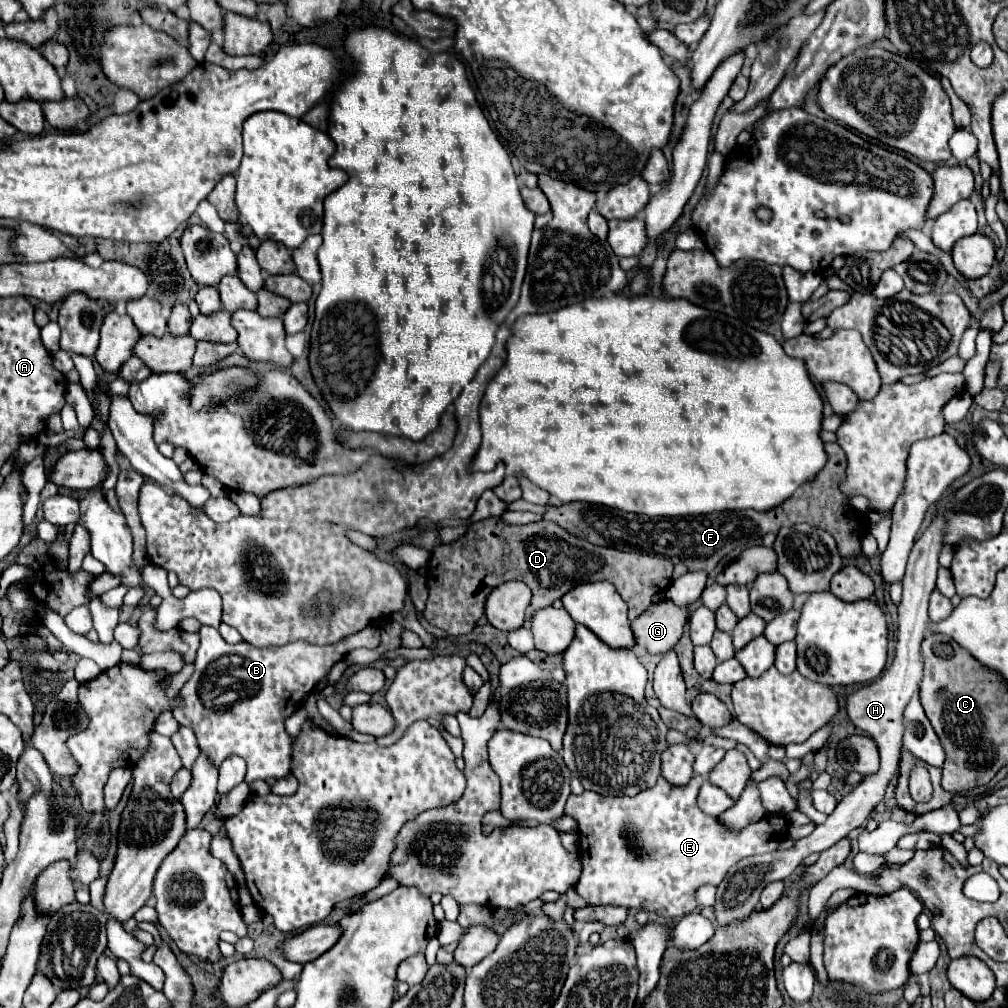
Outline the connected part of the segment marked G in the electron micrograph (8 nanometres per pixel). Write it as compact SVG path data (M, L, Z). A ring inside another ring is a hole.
M672 600L650 604L650 608L632 622L636 642L650 654L670 652L690 618L690 606L676 606Z

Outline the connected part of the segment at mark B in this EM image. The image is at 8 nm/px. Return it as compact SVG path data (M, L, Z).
M202 626L200 648L194 662L194 674L182 686L180 690L182 704L174 708L172 714L178 720L178 724L190 726L196 732L200 752L204 752L212 760L212 764L220 766L228 756L236 754L246 760L247 770L244 781L247 784L252 784L254 780L284 778L290 774L290 748L292 748L292 738L284 730L284 720L292 716L298 708L302 708L306 696L312 694L314 684L318 684L336 662L344 660L348 652L356 648L378 648L378 646L380 646L380 630L376 626L368 626L362 632L342 638L340 642L330 646L290 642L278 648L274 646L256 648L244 640L238 644L228 644L216 628Z

